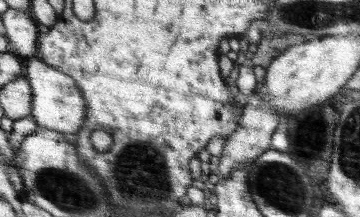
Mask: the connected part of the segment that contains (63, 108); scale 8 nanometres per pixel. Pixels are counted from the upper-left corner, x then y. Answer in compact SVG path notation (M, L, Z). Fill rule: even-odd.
M38 56L29 58L25 77L33 89L31 117L39 127L60 133L77 133L82 130L81 126L85 120L85 100L78 83L75 84L74 77L54 65L47 64Z

